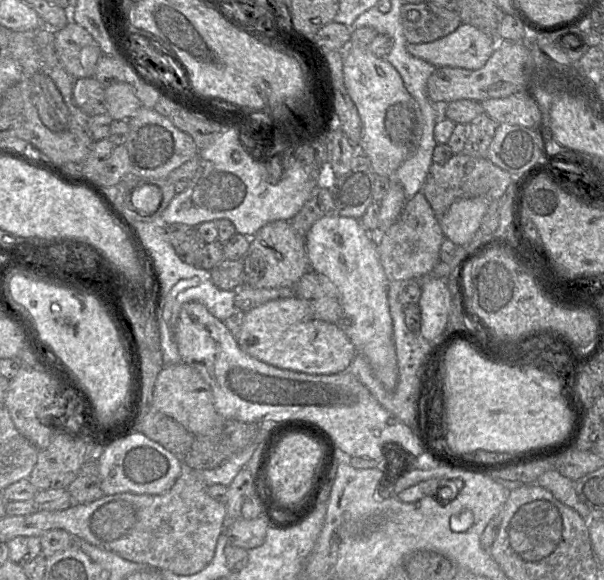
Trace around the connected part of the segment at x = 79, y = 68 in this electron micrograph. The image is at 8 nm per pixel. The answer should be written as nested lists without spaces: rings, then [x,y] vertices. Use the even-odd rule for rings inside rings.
[[[76,22],[55,29],[55,51],[60,64],[74,79],[93,77],[102,55],[97,42]]]

